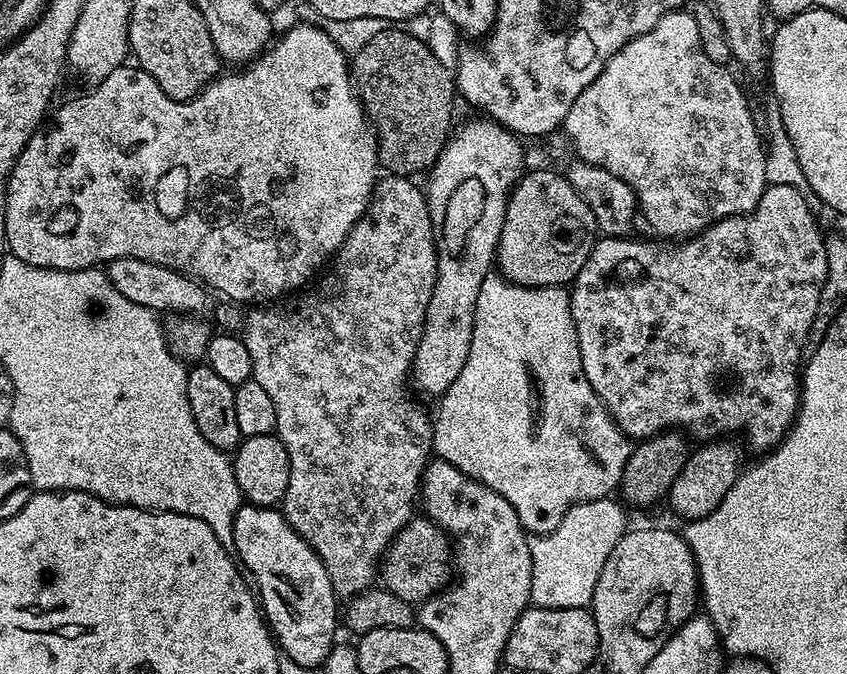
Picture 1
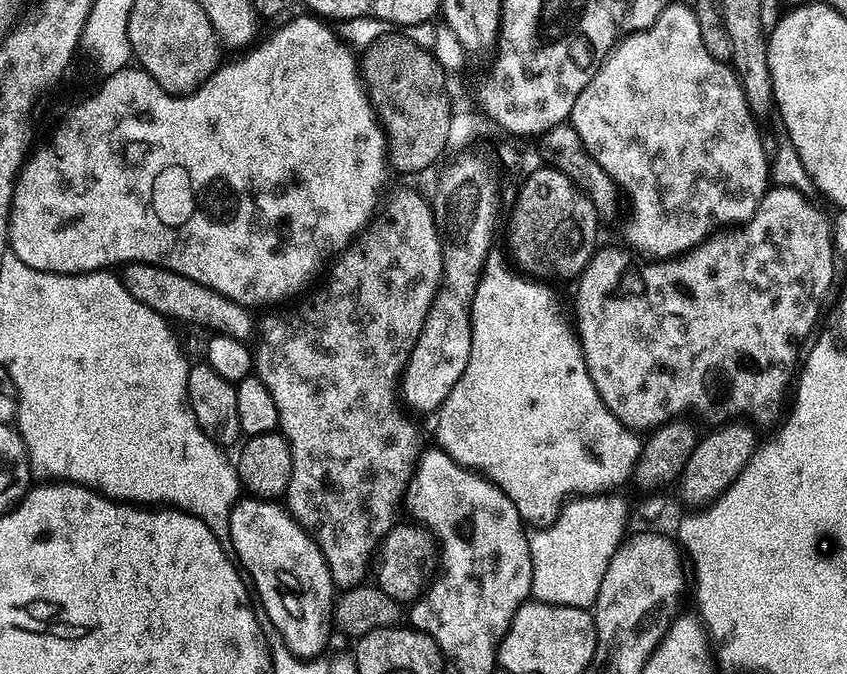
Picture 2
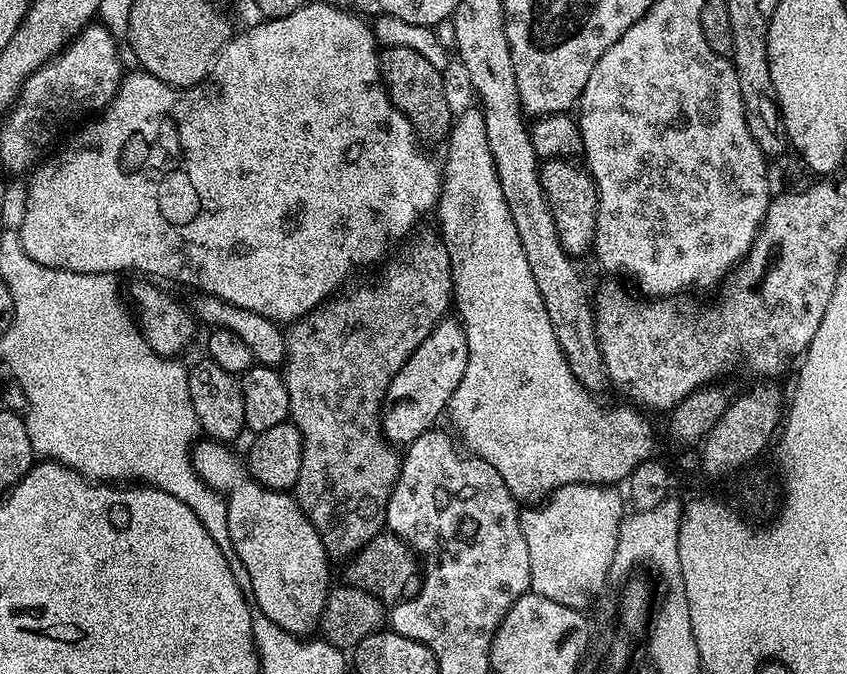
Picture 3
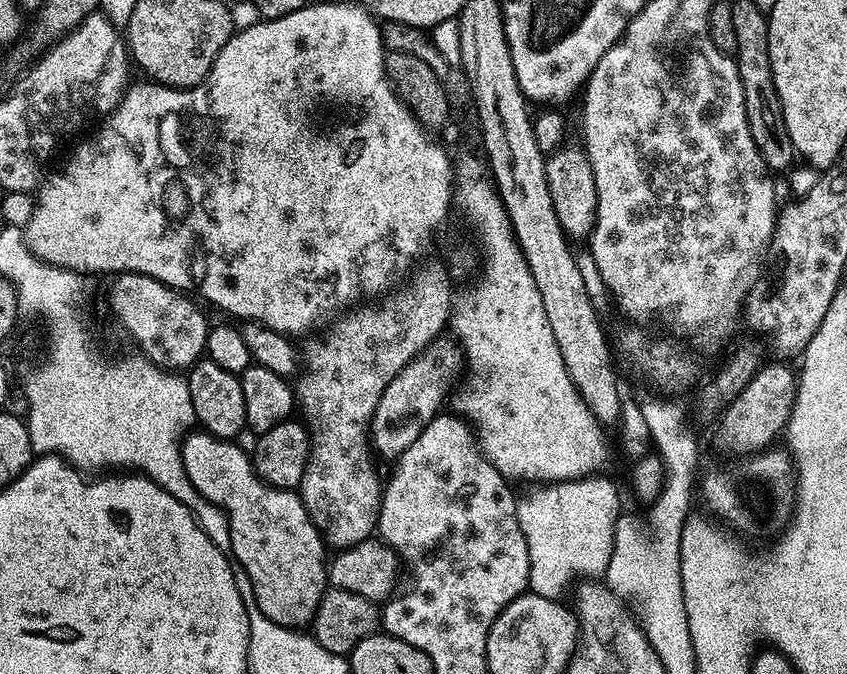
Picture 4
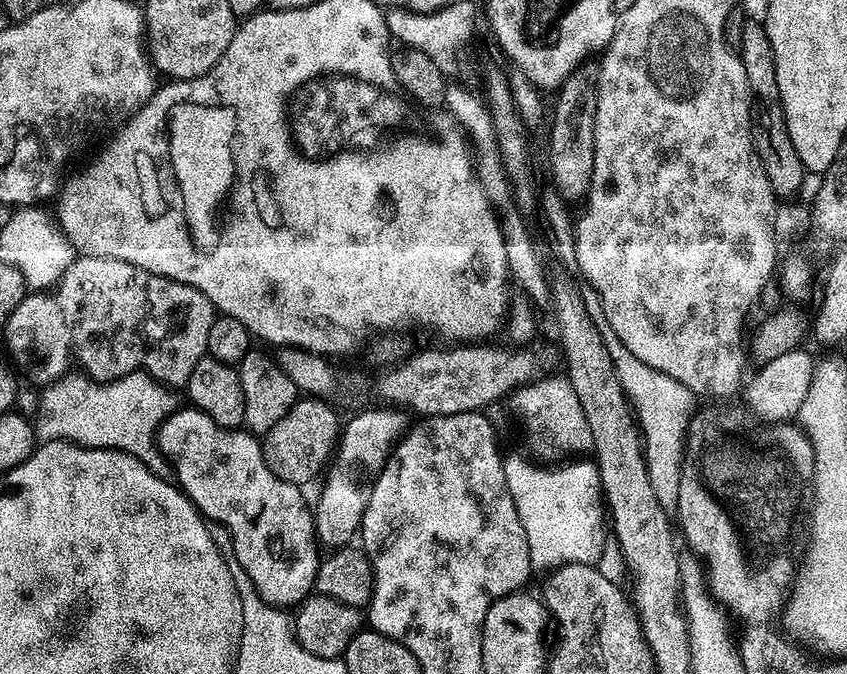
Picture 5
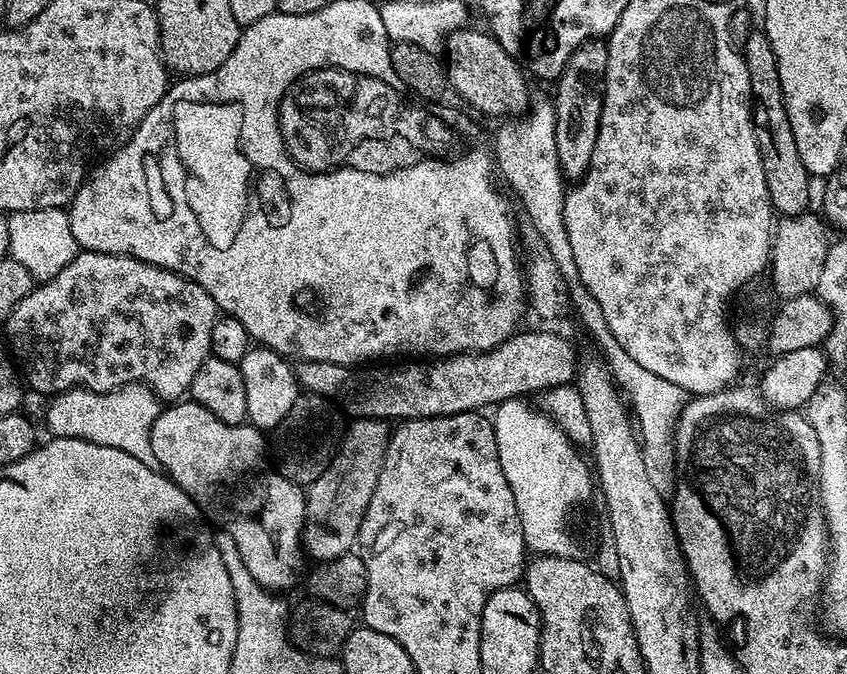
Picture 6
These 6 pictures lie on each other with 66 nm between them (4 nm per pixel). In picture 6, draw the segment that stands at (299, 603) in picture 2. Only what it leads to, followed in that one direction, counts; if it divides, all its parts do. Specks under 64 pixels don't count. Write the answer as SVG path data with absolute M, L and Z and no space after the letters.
M176 402L171 406L165 407L161 411L160 416L154 422L152 433L150 434L150 442L154 450L154 458L157 465L166 473L169 480L179 486L182 491L195 502L196 507L200 509L205 517L208 516L217 525L217 529L226 531L230 534L230 538L234 538L234 546L238 546L238 554L242 554L242 562L246 562L246 570L250 570L250 575L253 576L254 582L258 582L262 587L267 588L273 594L284 594L287 588L292 588L296 584L296 579L300 575L303 577L304 560L306 561L306 553L303 546L304 529L306 527L306 492L303 487L294 482L287 480L281 472L277 472L275 467L270 466L266 459L266 448L264 452L264 440L260 429L252 427L251 424L245 422L243 424L227 424L218 418L214 418L214 414L210 414L210 410L206 410L200 404L195 402Z

